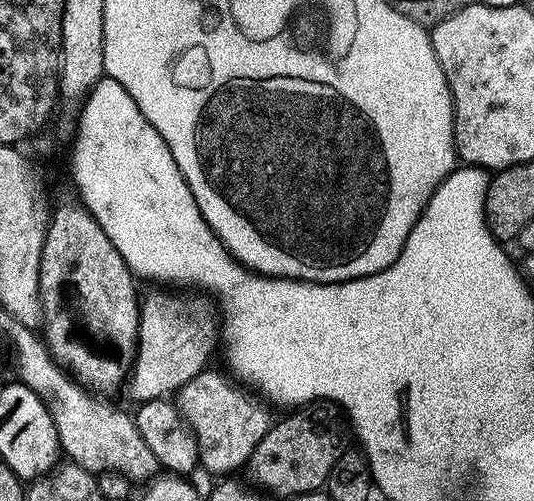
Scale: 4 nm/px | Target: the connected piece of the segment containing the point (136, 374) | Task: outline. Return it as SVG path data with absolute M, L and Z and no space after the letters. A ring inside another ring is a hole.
M170 289L150 290L154 291L147 295L145 292L140 299L138 341L134 365L128 376L128 391L130 387L131 397L138 399L139 404L150 399L173 396L185 383L192 381L192 377L207 370L209 363L206 362L214 351L215 308L209 294L175 293Z

